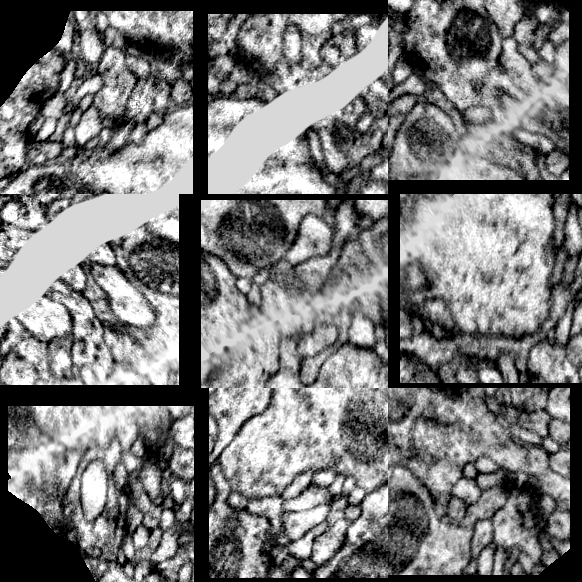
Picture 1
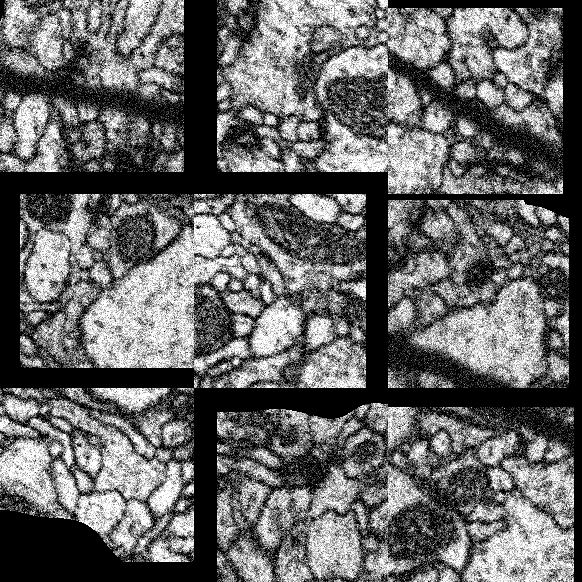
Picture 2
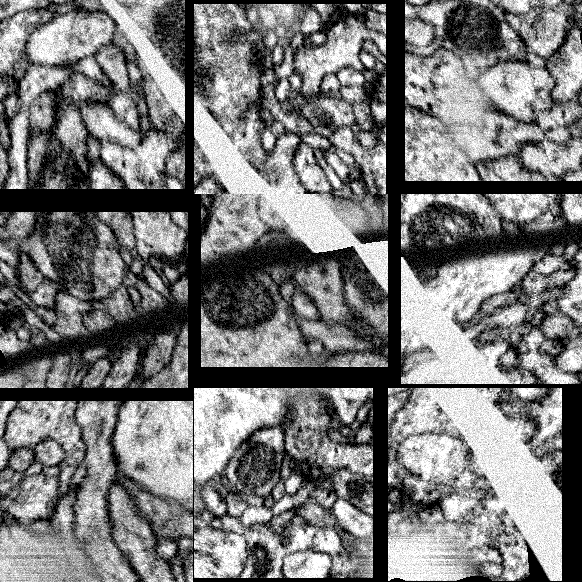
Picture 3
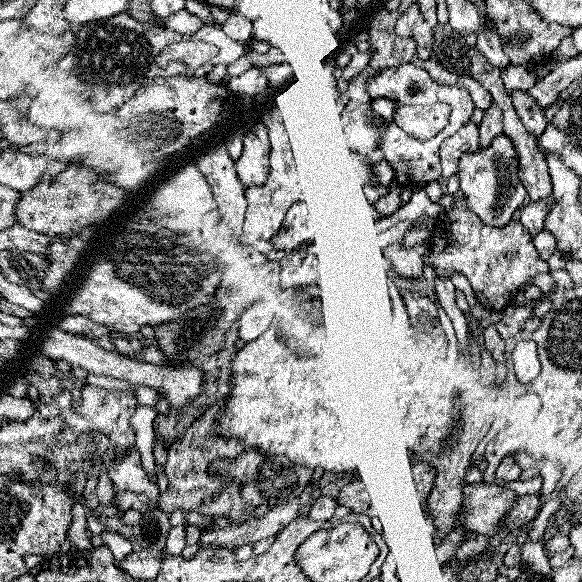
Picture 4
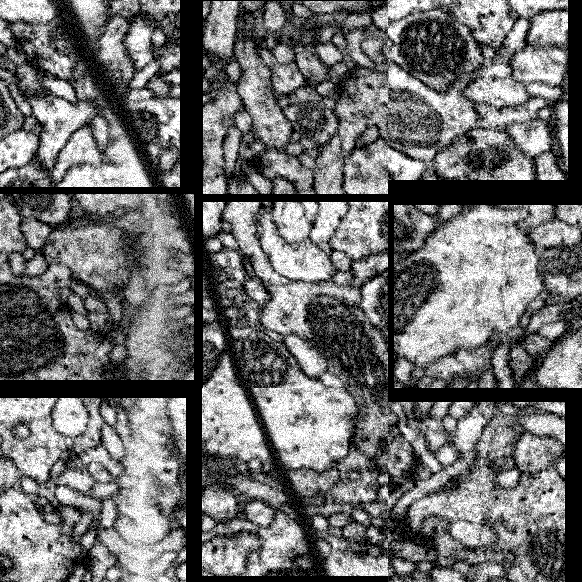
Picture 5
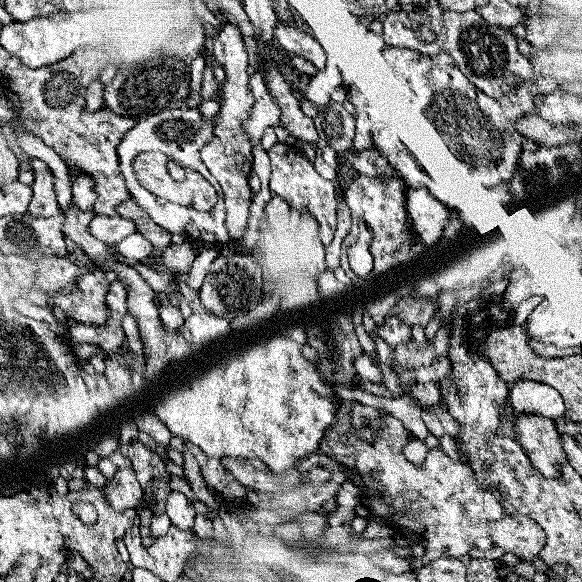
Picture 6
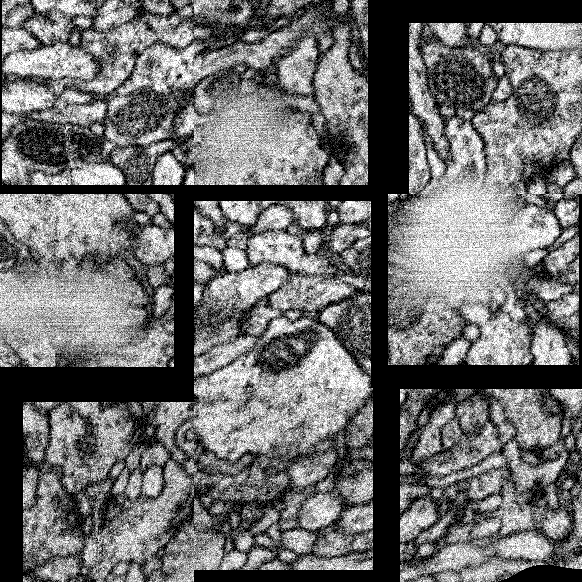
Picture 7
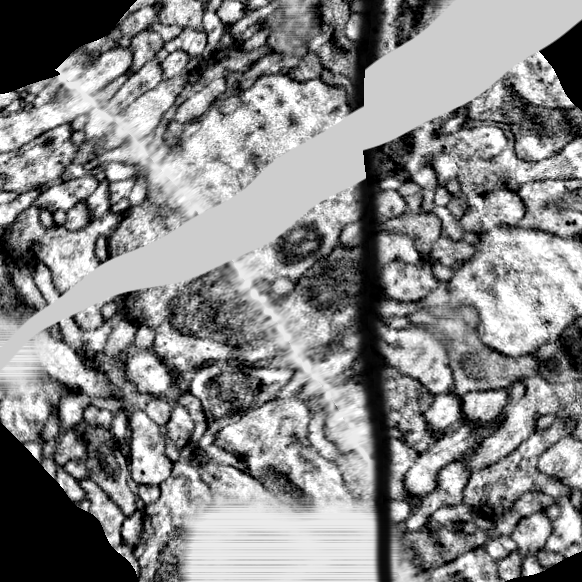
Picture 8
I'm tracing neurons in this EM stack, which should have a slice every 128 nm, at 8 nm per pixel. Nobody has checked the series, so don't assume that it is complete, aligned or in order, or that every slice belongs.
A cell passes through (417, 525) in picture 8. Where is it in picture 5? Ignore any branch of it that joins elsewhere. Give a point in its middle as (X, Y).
(400, 112)

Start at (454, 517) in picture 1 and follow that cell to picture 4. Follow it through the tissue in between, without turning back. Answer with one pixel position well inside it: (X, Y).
(535, 214)

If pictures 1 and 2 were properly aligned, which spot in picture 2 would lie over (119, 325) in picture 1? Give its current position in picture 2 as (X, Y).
(430, 29)

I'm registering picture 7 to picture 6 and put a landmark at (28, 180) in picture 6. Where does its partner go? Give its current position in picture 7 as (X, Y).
(567, 173)

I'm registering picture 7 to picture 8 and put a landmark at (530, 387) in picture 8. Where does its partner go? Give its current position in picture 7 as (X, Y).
(100, 132)

